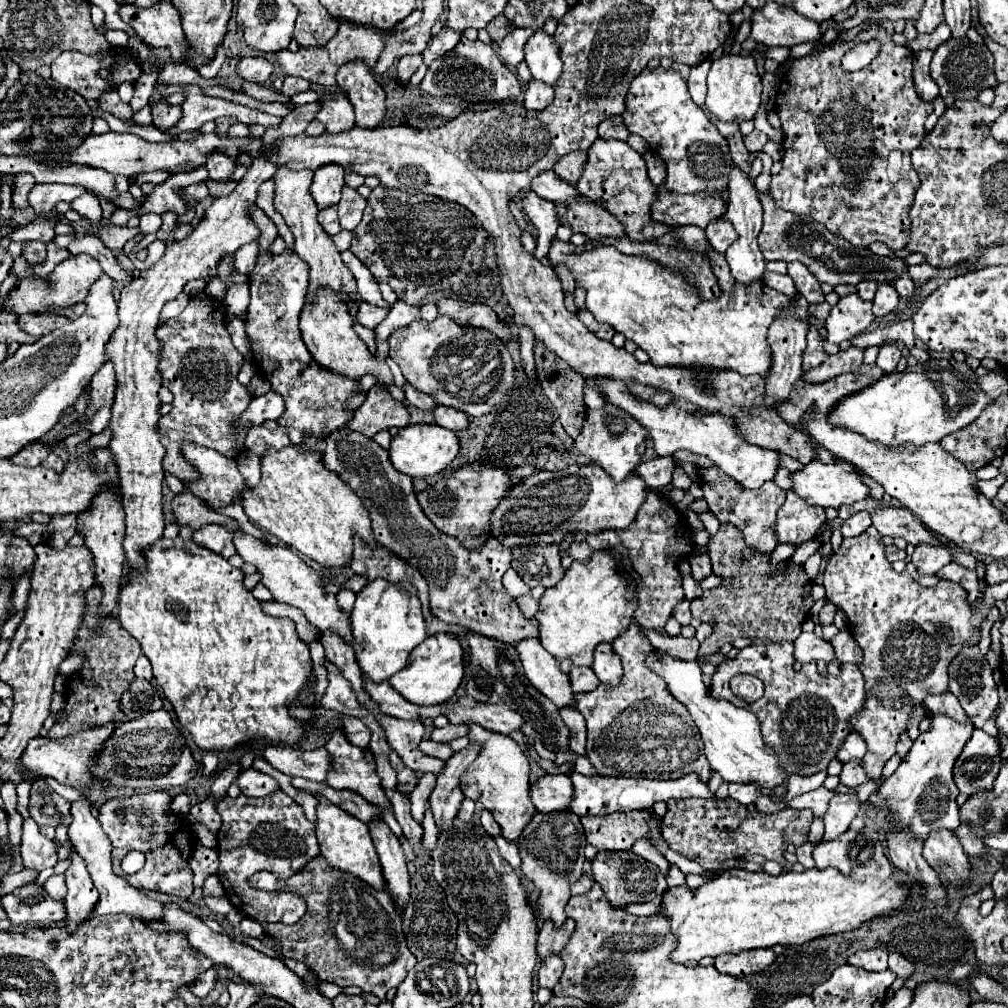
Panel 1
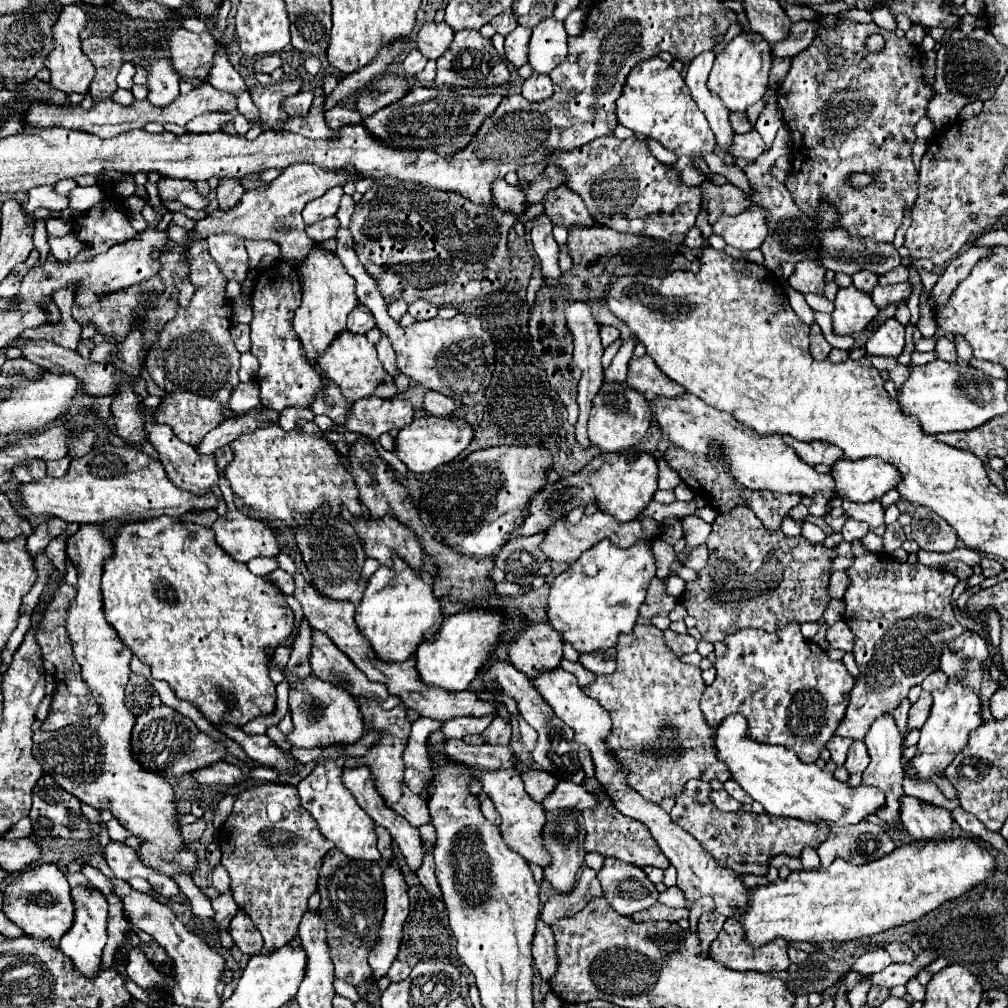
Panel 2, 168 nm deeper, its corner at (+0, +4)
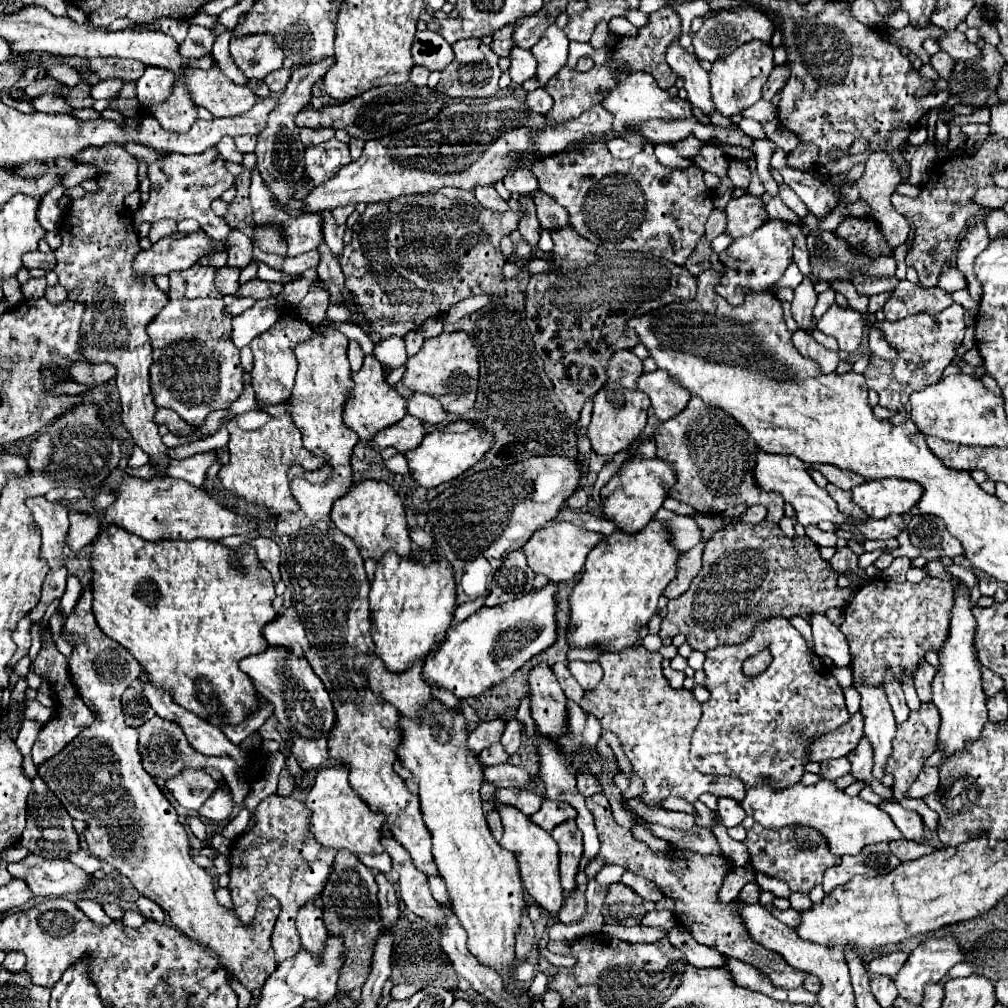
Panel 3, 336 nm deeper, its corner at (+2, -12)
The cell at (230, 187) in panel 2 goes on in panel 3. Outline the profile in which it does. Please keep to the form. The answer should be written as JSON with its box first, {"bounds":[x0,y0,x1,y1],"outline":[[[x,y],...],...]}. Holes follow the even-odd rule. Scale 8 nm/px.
{"bounds":[227,228,253,268],"outline":[[[231,228],[229,236],[227,236],[227,244],[229,244],[229,260],[227,264],[235,264],[239,268],[245,268],[251,262],[253,256],[253,244],[251,240],[237,228]]]}

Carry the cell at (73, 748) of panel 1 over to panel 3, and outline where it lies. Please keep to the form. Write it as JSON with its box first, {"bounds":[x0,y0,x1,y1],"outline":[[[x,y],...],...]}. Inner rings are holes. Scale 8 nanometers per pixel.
{"bounds":[37,584,279,992],"outline":[[[89,584],[83,588],[71,616],[65,620],[65,634],[73,638],[73,652],[69,660],[73,684],[79,688],[81,700],[95,714],[95,722],[89,728],[85,728],[75,740],[71,740],[57,756],[39,764],[37,776],[45,780],[45,784],[51,788],[51,792],[55,792],[55,796],[59,796],[61,804],[73,818],[83,820],[87,824],[85,840],[89,844],[91,854],[95,854],[101,860],[107,860],[115,870],[119,870],[123,876],[131,880],[131,884],[139,890],[141,896],[147,896],[149,900],[157,902],[169,914],[171,924],[179,928],[185,936],[201,942],[203,946],[209,946],[221,958],[221,964],[227,968],[227,972],[237,976],[251,992],[259,990],[265,978],[277,966],[269,936],[279,914],[279,902],[275,898],[263,898],[259,902],[257,916],[251,926],[243,926],[233,910],[227,910],[217,902],[211,874],[191,860],[189,836],[183,824],[179,824],[177,812],[167,800],[167,796],[155,784],[155,780],[143,770],[141,756],[137,752],[137,730],[127,726],[123,718],[121,694],[131,686],[135,678],[139,678],[141,666],[121,644],[117,644],[101,632],[91,612],[91,600],[93,590]]]}

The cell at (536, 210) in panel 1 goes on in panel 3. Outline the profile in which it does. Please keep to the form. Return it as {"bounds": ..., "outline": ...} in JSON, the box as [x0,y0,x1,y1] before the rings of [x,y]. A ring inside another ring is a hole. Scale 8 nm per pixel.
{"bounds":[475,186,509,212],"outline":[[[477,186],[475,188],[475,198],[479,200],[479,204],[491,212],[503,212],[509,210],[507,202],[497,194],[497,190],[493,186]]]}

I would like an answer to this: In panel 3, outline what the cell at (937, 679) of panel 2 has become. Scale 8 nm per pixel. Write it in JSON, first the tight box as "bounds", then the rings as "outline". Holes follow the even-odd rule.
{"bounds":[913,662,935,702],"outline":[[[923,662],[913,678],[915,678],[915,690],[921,698],[921,702],[929,702],[931,700],[931,680],[935,678],[935,668],[931,664]]]}

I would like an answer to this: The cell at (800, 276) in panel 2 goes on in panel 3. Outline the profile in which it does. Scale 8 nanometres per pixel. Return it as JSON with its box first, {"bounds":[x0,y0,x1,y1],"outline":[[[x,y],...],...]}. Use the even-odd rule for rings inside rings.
{"bounds":[791,278,817,330],"outline":[[[803,278],[803,282],[795,288],[795,298],[791,302],[791,314],[803,330],[809,330],[809,326],[813,324],[815,302],[817,302],[817,292],[813,288],[813,282],[809,278]]]}

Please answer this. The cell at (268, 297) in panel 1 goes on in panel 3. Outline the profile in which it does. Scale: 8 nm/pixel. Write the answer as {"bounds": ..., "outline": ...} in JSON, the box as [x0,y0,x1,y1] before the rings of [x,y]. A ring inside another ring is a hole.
{"bounds":[251,314,311,406],"outline":[[[281,314],[279,320],[263,334],[251,340],[251,350],[253,350],[253,370],[251,370],[251,384],[257,396],[259,406],[273,406],[273,404],[283,404],[289,400],[293,384],[295,384],[295,372],[297,372],[297,360],[293,354],[293,348],[297,342],[307,340],[311,336],[311,326],[299,318],[293,318],[289,314]]]}

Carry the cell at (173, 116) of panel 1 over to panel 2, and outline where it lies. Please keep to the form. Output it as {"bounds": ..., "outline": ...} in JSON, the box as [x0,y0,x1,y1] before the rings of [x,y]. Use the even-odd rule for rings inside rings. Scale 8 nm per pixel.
{"bounds":[147,56,179,106],"outline":[[[167,56],[153,58],[147,66],[147,90],[149,102],[157,106],[171,104],[179,94],[179,74],[173,70],[171,60]]]}

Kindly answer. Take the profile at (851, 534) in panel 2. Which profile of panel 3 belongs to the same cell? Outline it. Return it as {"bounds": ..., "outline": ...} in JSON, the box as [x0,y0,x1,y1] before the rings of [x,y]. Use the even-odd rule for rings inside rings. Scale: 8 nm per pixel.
{"bounds":[831,546,859,572],"outline":[[[845,546],[845,548],[837,550],[835,556],[831,558],[831,568],[835,572],[845,572],[845,570],[855,570],[857,572],[857,558],[859,556],[849,546]]]}

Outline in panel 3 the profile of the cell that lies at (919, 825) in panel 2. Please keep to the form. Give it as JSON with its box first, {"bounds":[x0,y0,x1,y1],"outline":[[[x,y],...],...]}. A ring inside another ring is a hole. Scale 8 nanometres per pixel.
{"bounds":[879,802,925,840],"outline":[[[883,802],[879,808],[893,818],[893,822],[901,830],[903,838],[907,838],[907,840],[921,840],[925,826],[923,826],[923,820],[919,820],[917,812],[905,810],[897,802]]]}

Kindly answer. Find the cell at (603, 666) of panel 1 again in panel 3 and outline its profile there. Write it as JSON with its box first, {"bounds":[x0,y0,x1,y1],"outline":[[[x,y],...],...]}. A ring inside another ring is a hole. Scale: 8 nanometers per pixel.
{"bounds":[567,662,603,690],"outline":[[[569,662],[567,668],[583,690],[591,690],[603,680],[603,668],[599,662]]]}

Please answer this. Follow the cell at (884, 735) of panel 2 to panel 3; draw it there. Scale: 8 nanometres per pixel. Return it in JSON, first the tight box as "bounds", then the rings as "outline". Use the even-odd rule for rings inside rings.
{"bounds":[853,682,895,780],"outline":[[[853,682],[853,686],[861,694],[861,714],[865,716],[865,736],[873,746],[873,776],[881,780],[885,776],[887,758],[893,752],[895,738],[895,718],[883,688],[863,686]]]}

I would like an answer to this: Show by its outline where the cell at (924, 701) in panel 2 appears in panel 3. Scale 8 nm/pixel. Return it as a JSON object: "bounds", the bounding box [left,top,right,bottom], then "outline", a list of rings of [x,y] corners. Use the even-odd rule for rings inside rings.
{"bounds":[885,704,939,832],"outline":[[[921,704],[921,708],[917,712],[911,712],[907,722],[905,724],[899,724],[897,726],[897,736],[893,740],[893,754],[891,758],[887,760],[887,768],[885,772],[887,774],[893,774],[895,776],[895,784],[893,784],[893,798],[907,810],[915,810],[921,818],[923,818],[923,824],[935,832],[939,828],[939,816],[935,816],[935,812],[931,812],[931,808],[927,808],[927,802],[925,800],[915,800],[915,798],[909,798],[907,792],[911,788],[911,784],[915,782],[915,778],[919,776],[921,768],[923,768],[923,762],[927,756],[931,756],[935,752],[935,738],[937,738],[937,728],[939,728],[939,712],[935,708],[935,704]]]}

